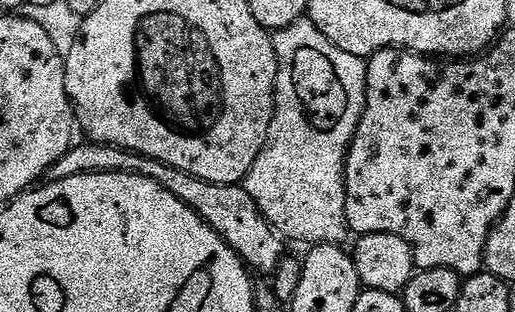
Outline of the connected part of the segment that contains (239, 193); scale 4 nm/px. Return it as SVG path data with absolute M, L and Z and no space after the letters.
M78 142L70 147L66 155L54 161L53 166L47 172L50 180L66 179L72 175L93 175L97 171L127 171L130 175L142 175L153 179L175 197L179 197L193 211L198 211L201 218L211 225L211 229L215 229L215 233L219 233L219 237L224 243L241 258L246 268L252 269L254 272L257 270L265 277L272 276L276 271L277 264L283 258L282 240L265 220L263 213L255 205L251 193L247 193L244 186L235 183L215 185L202 179L196 179L194 175L177 171L163 161L155 161L151 157L137 155L134 151L125 151L121 147L109 147L106 143L84 142Z

